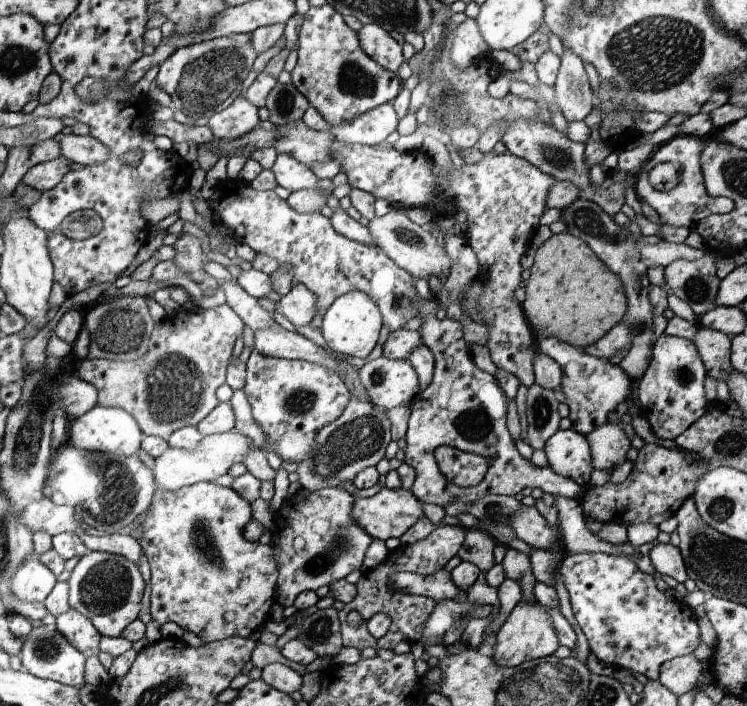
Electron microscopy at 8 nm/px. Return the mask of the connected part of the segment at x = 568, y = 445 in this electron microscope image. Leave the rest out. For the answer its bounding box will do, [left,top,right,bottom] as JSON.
[544,429,594,485]

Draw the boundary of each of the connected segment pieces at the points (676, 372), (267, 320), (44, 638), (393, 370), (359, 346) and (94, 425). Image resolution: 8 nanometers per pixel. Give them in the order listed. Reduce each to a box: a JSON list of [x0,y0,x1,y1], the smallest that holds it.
[[638,335,710,440],[220,280,274,332],[19,625,87,687],[358,355,421,409],[321,290,382,360],[68,405,144,456]]

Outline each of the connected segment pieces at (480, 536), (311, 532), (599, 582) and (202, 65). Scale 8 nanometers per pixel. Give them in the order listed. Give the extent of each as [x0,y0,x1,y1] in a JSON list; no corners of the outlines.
[[458,528,498,572],[273,487,373,606],[558,551,701,680],[154,33,258,118]]

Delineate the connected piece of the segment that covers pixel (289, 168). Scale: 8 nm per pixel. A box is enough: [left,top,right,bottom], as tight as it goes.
[271,154,321,192]

